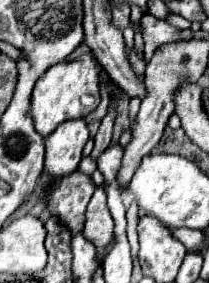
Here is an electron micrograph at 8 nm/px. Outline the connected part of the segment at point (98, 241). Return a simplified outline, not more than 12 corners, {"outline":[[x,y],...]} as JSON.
{"outline":[[104,189],[88,203],[82,235],[96,247],[102,263],[114,237],[114,221]]}

